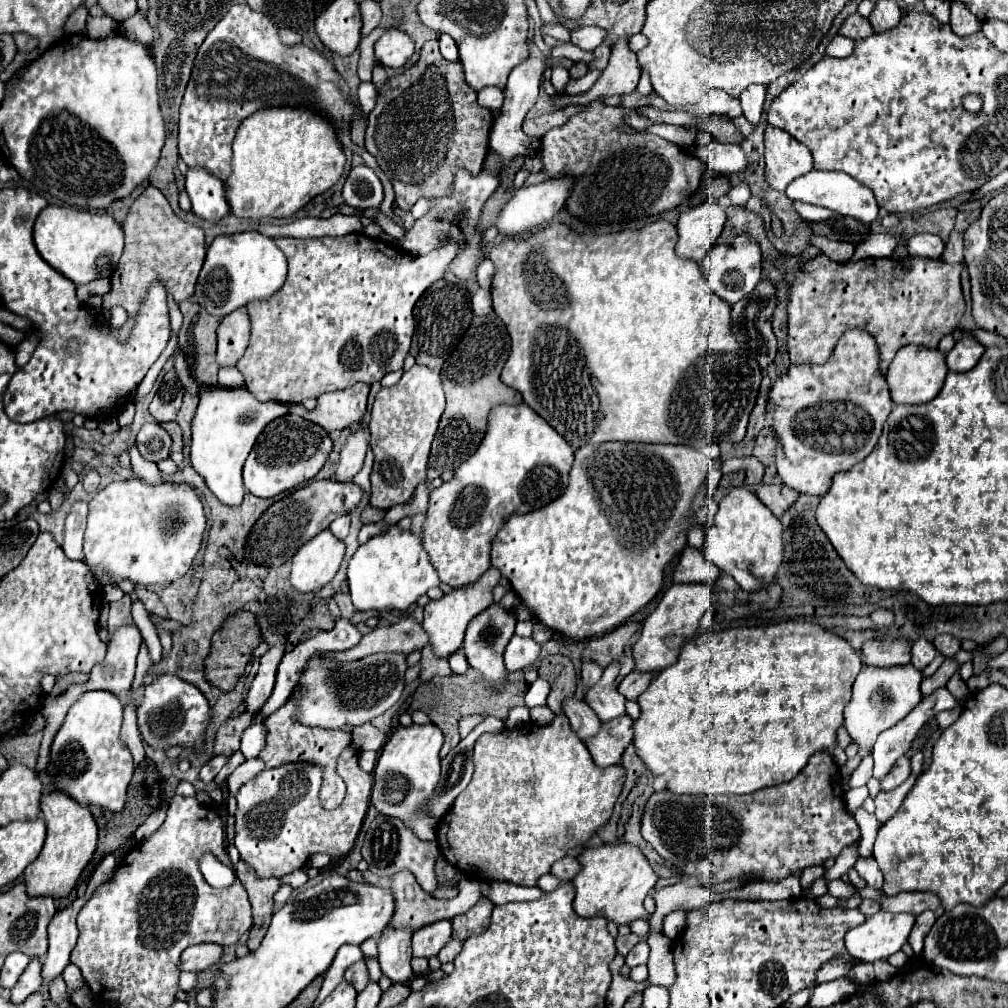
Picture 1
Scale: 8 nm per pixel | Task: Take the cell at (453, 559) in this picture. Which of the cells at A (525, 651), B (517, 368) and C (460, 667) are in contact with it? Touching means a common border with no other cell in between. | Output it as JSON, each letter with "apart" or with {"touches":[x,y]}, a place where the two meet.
{"A":"apart","B":{"touches":[549,425]},"C":"apart"}

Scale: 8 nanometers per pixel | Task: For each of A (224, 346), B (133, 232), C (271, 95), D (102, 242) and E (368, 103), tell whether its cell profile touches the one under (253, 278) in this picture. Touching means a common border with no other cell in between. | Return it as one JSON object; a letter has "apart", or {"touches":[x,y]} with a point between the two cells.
{"A":{"touches":[233,311]},"B":{"touches":[200,271]},"C":"apart","D":"apart","E":"apart"}

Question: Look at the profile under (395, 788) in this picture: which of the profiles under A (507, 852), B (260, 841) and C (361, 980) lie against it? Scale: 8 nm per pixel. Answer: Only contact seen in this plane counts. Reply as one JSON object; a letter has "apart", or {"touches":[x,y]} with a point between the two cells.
{"A":{"touches":[436,830]},"B":{"touches":[371,788]},"C":"apart"}

